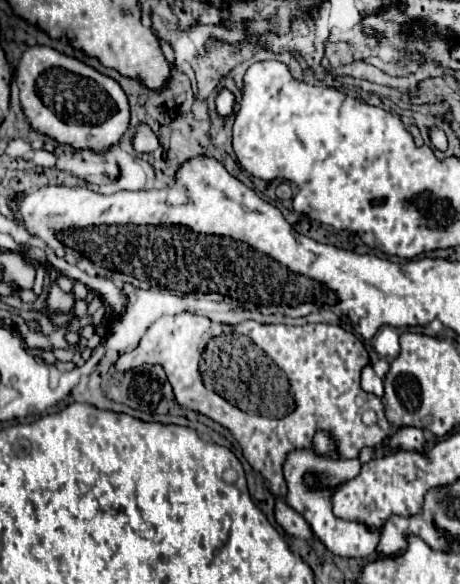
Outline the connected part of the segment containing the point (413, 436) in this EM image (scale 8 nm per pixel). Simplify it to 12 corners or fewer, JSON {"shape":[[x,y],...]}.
{"shape":[[399,428],[389,446],[423,450],[425,438],[419,428]]}

